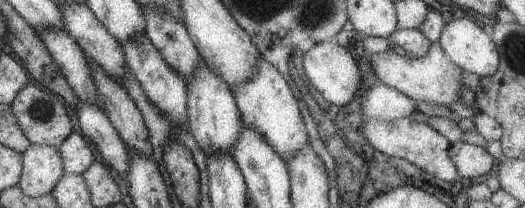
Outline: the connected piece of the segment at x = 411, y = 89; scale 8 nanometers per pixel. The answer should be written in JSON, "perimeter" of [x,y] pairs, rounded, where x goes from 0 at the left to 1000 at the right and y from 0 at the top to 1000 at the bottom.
{"perimeter":[[[834,197],[817,202],[815,245],[804,274],[783,288],[773,269],[754,260],[747,216],[730,255],[701,255],[699,269],[718,399],[750,423],[783,481],[853,514],[857,495],[869,495],[876,476],[882,332],[857,303],[857,284],[842,255]]]}

